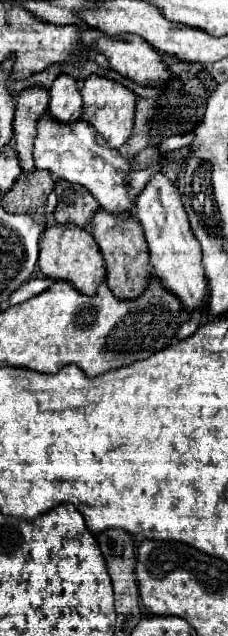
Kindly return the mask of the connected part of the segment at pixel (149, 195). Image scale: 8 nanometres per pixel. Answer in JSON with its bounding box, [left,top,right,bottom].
[136,173,208,311]

